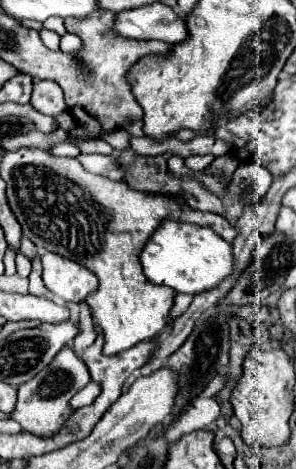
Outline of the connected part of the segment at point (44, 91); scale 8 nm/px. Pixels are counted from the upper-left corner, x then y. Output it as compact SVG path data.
M35 80L33 94L31 94L31 106L49 116L59 116L67 112L63 90L53 80Z

